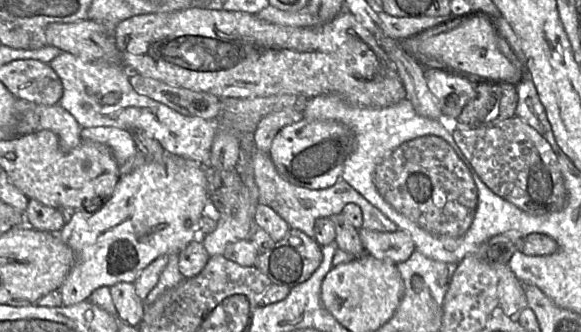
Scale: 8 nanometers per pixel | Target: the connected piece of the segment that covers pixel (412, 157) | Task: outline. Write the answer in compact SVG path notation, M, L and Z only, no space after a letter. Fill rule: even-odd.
M427 135L402 143L375 168L373 182L388 204L431 234L459 237L473 222L477 187L467 166L440 137Z

